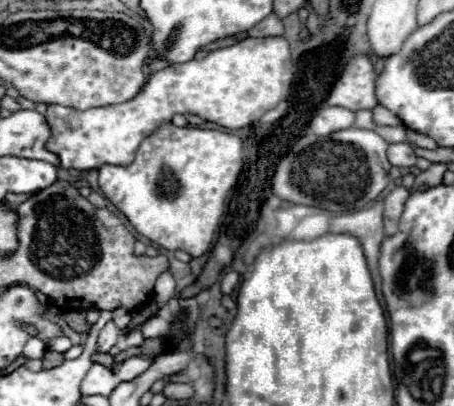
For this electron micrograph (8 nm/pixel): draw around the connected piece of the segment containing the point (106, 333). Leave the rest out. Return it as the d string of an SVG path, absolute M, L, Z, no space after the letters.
M107 321L105 327L103 327L101 333L99 333L99 339L97 339L97 351L99 351L99 353L107 353L107 351L117 343L119 335L121 335L121 333L119 333L115 321Z

